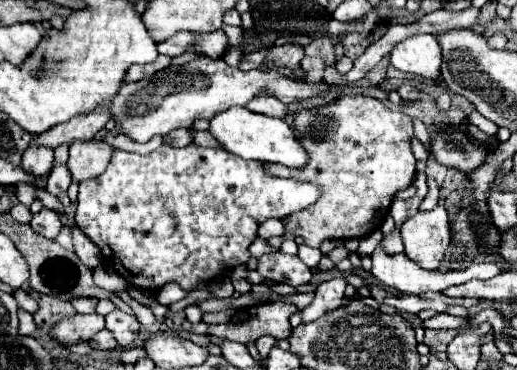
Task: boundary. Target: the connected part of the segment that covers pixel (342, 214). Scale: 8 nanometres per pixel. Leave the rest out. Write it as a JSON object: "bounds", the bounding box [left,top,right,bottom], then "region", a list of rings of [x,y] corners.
{"bounds":[265,96,417,248],"region":[[[343,96],[329,106],[301,110],[295,116],[293,128],[299,136],[299,142],[307,146],[307,152],[311,156],[309,166],[295,170],[277,164],[265,164],[265,170],[273,176],[311,180],[323,188],[323,196],[311,208],[283,218],[283,226],[301,236],[305,244],[317,248],[323,240],[363,238],[377,230],[387,216],[395,194],[399,190],[405,190],[417,172],[415,156],[411,152],[413,120],[403,112],[389,110],[375,98]]]}

